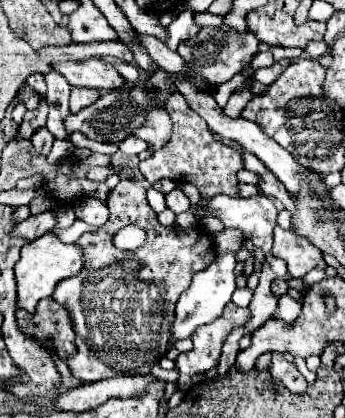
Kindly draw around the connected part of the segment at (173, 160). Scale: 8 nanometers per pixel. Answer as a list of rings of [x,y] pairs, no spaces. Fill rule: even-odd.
[[[174,92],[174,96],[170,96],[166,102],[158,102],[155,97],[151,101],[155,106],[164,108],[170,114],[170,118],[174,122],[174,130],[172,130],[170,142],[166,146],[156,150],[148,160],[140,162],[142,176],[150,184],[154,184],[160,178],[170,178],[174,182],[190,182],[200,190],[202,200],[208,200],[216,194],[238,196],[236,172],[242,168],[242,156],[236,150],[232,150],[230,146],[216,142],[210,136],[208,124],[194,110],[188,108],[186,100],[178,92]]]

